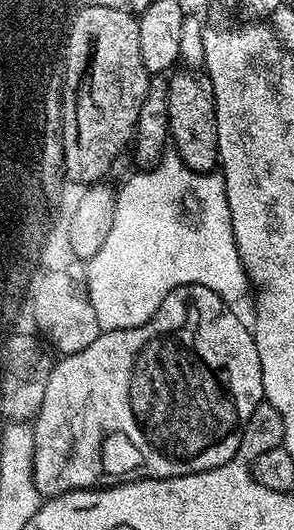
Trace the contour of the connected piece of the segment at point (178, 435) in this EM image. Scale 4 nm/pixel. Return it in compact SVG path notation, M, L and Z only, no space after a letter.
M188 284L187 286L179 286L174 291L170 292L164 298L164 302L160 304L159 310L146 323L140 324L139 327L128 328L127 330L107 330L102 332L99 337L88 344L83 351L75 354L68 354L59 357L53 363L53 370L48 376L47 388L44 391L44 400L42 407L39 408L36 417L33 419L32 427L35 438L35 458L34 458L34 482L35 488L38 489L39 494L43 499L55 498L61 494L67 494L73 490L96 490L103 484L109 483L111 480L137 480L139 478L179 478L185 474L199 474L205 470L216 468L225 462L231 462L234 454L240 446L240 440L244 434L245 425L248 424L249 417L252 416L253 410L264 402L262 397L262 373L260 372L260 352L256 352L256 344L254 343L254 335L251 327L246 326L238 319L238 314L234 311L235 307L229 302L225 302L216 294L212 292L211 288L202 287L200 284Z

